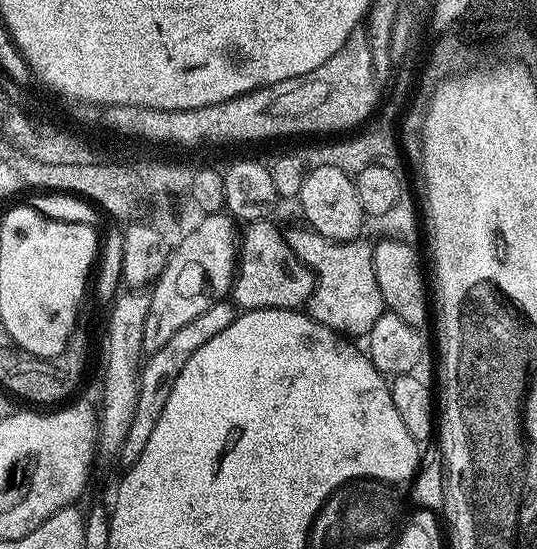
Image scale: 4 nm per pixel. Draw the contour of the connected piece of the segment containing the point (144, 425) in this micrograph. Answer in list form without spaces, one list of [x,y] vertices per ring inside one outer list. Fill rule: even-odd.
[[[229,300],[216,301],[206,311],[184,324],[180,331],[176,331],[164,347],[160,347],[159,350],[145,358],[144,364],[141,366],[141,389],[139,397],[136,399],[135,414],[132,416],[132,423],[129,424],[124,441],[116,450],[116,461],[119,461],[122,467],[134,465],[136,459],[140,459],[140,455],[144,452],[144,447],[148,444],[148,439],[152,436],[152,431],[164,411],[164,402],[170,394],[170,386],[174,384],[180,371],[184,371],[184,363],[188,363],[188,359],[192,359],[192,355],[196,351],[200,351],[200,347],[204,347],[204,343],[208,343],[208,339],[220,335],[220,331],[224,331],[224,327],[231,325],[235,316],[235,306]]]

